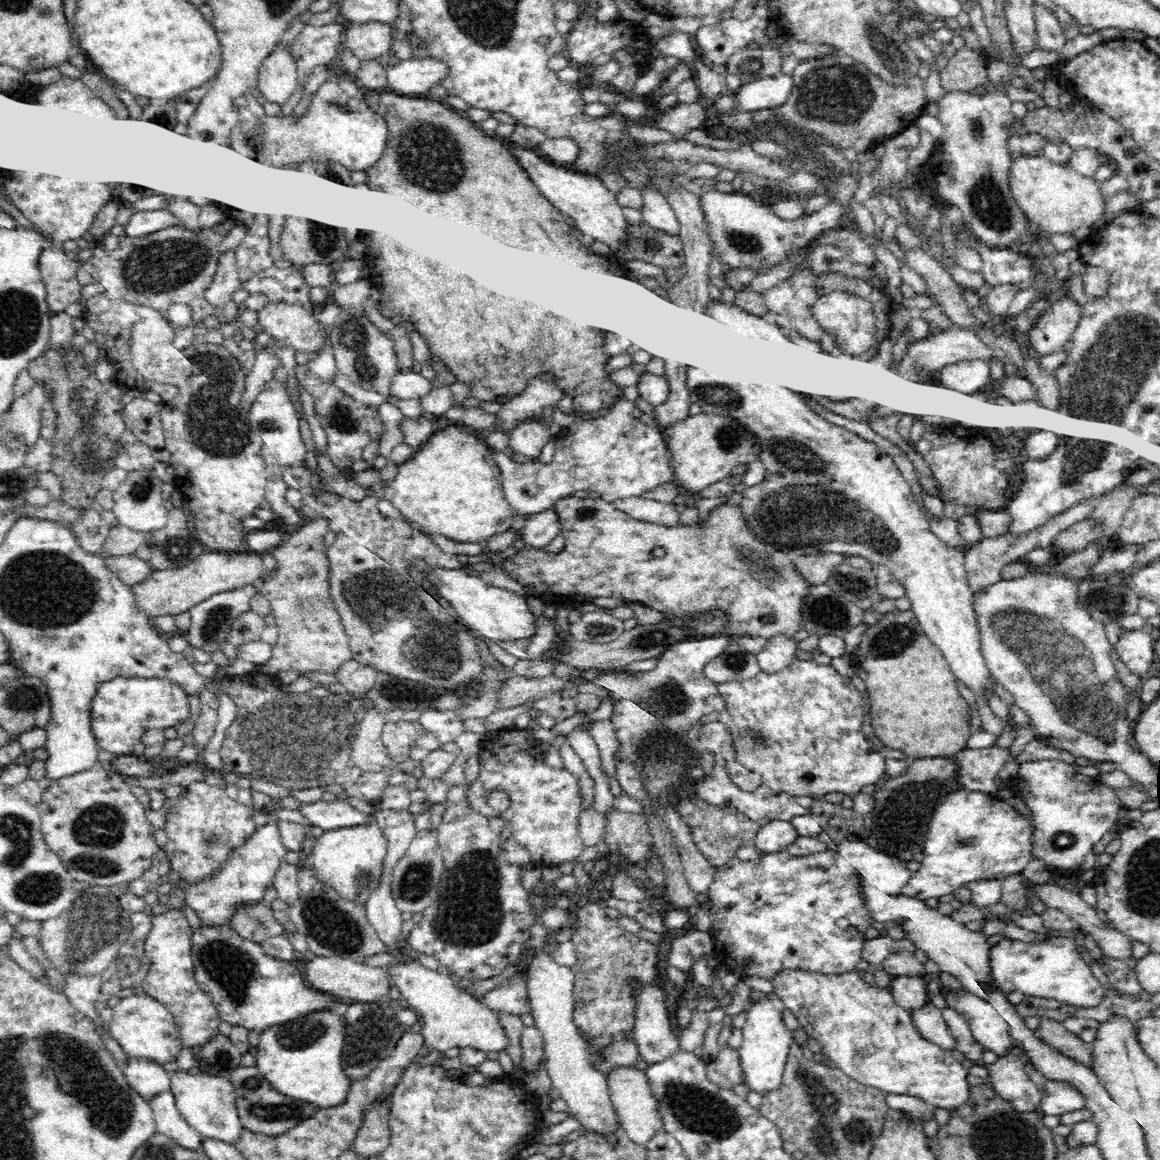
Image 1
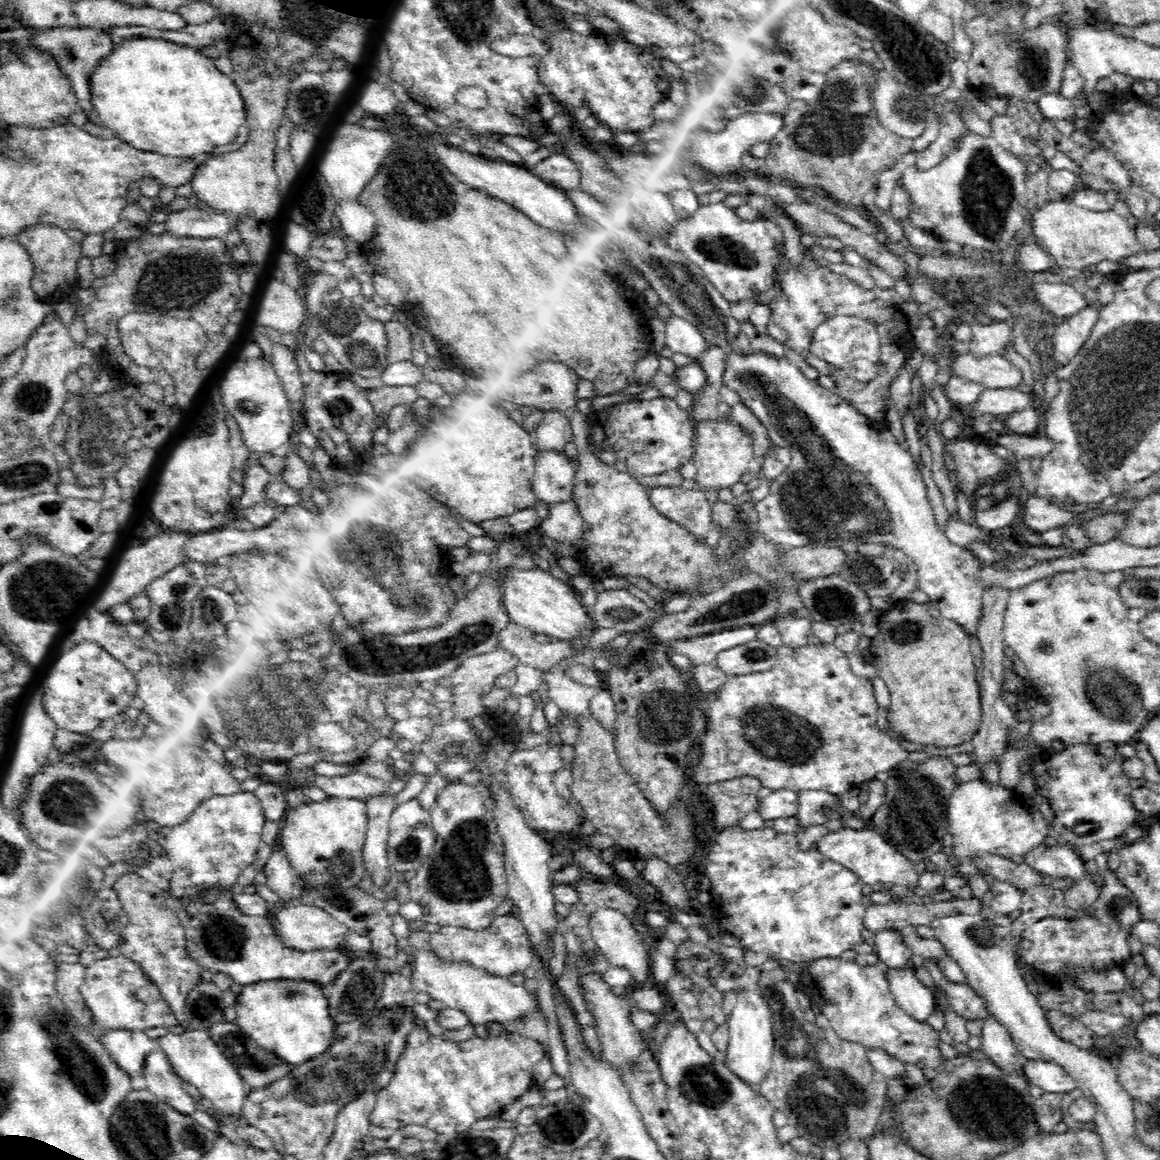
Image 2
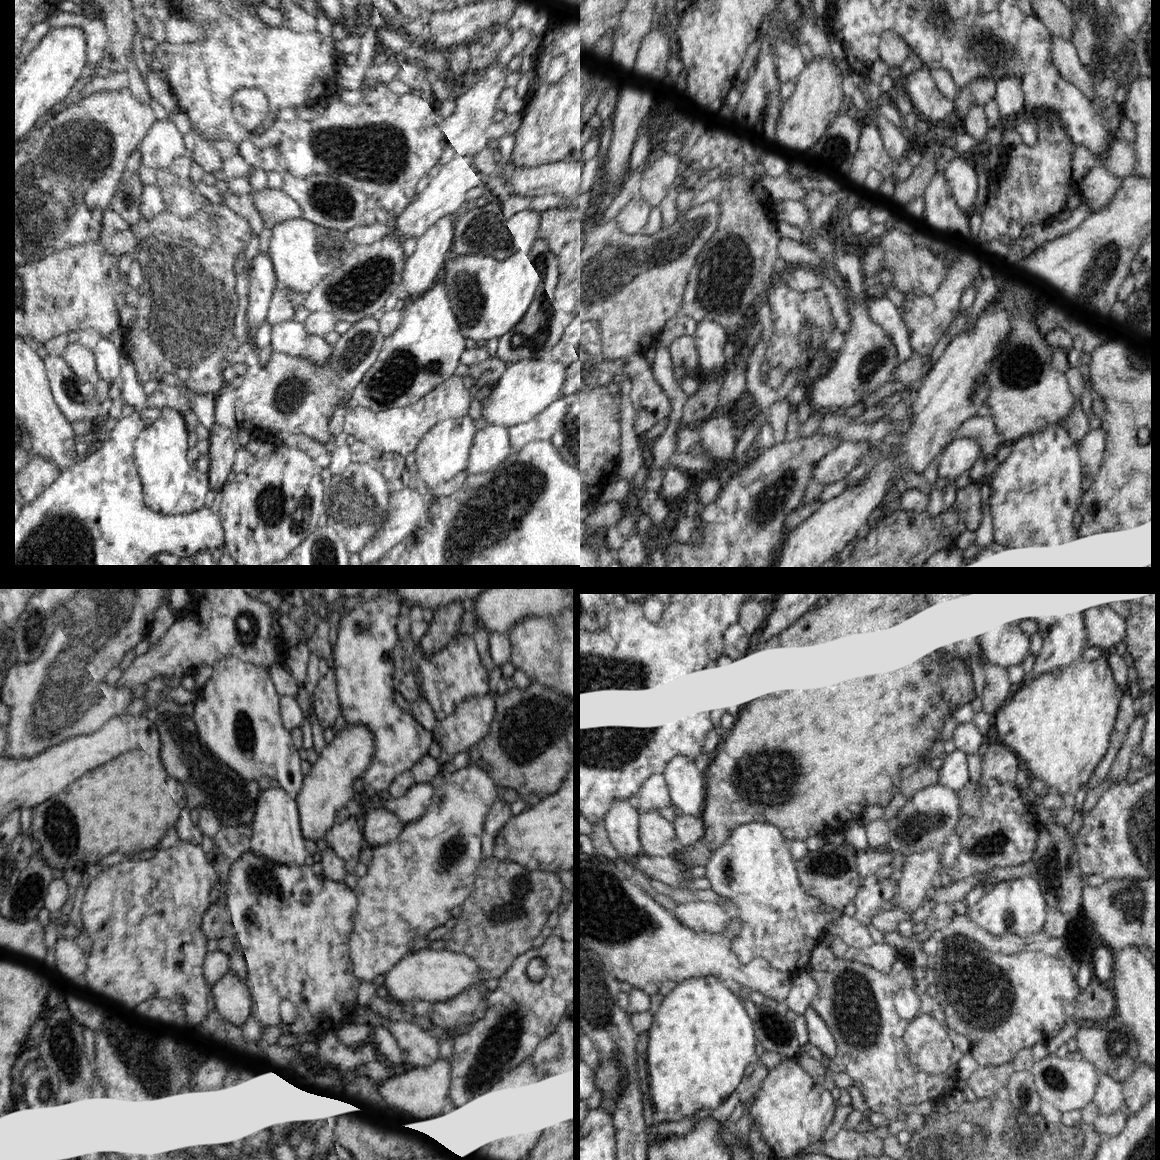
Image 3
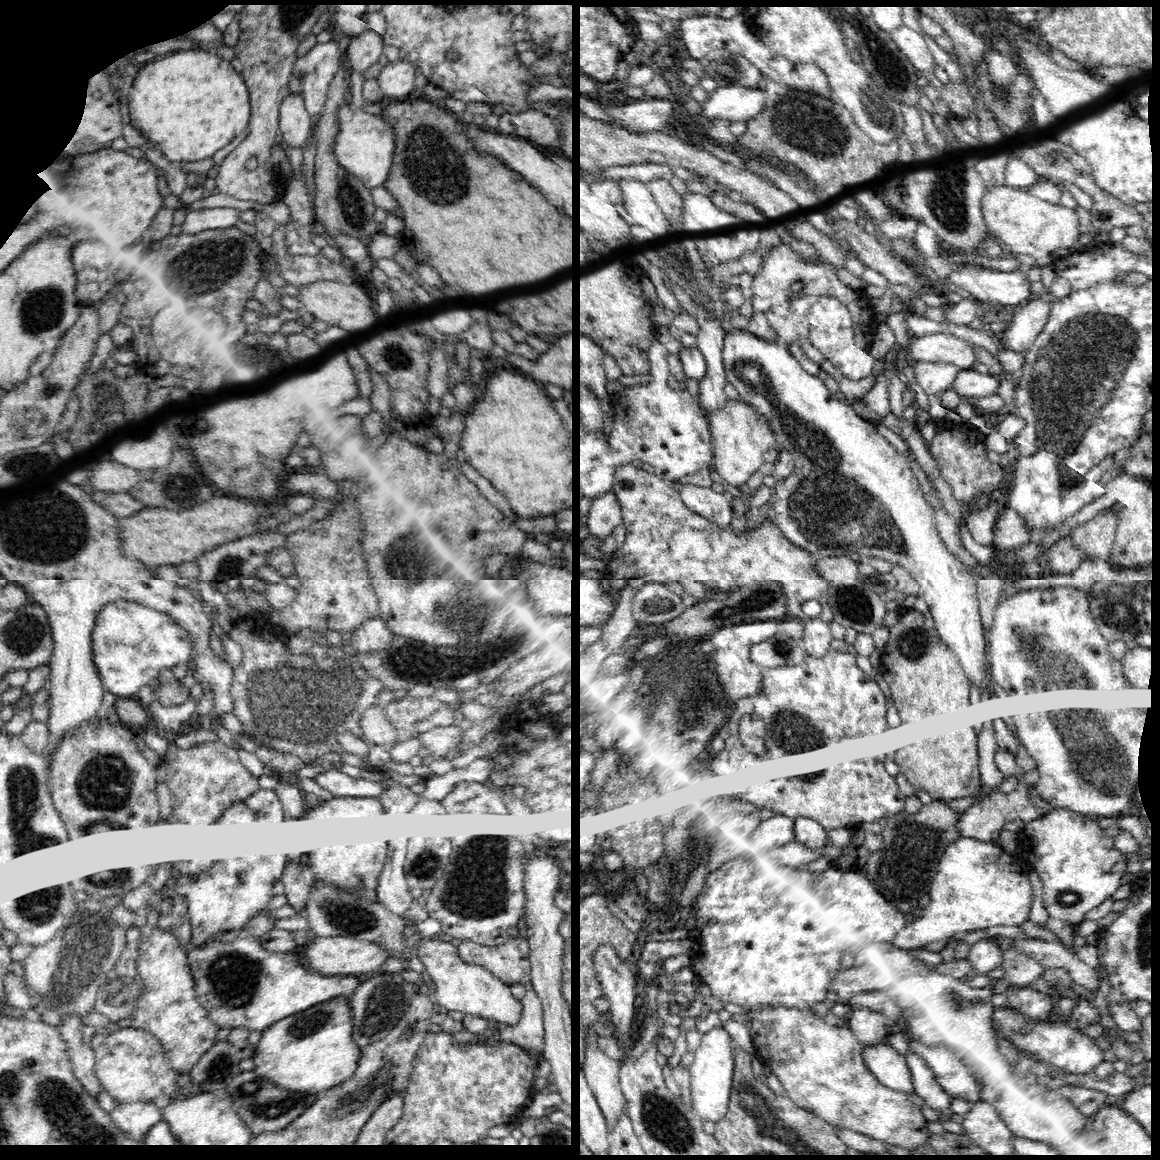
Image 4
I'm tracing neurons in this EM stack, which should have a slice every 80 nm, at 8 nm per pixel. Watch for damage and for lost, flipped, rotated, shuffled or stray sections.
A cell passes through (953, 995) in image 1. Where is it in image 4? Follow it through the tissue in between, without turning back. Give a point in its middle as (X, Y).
(950, 1074)

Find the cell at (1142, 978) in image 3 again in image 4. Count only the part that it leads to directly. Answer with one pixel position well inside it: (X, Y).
(160, 537)

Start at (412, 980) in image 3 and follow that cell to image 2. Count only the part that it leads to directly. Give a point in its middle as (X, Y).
(750, 1054)

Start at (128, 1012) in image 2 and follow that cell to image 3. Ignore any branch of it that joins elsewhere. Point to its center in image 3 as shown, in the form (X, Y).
(444, 450)

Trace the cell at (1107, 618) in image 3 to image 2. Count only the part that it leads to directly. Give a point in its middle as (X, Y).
(565, 523)

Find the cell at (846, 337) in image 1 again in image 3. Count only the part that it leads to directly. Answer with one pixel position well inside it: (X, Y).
(920, 269)

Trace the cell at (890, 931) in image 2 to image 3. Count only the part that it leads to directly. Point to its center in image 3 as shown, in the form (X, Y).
(380, 825)

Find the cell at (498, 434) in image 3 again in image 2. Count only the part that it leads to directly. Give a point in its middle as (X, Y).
(127, 1049)

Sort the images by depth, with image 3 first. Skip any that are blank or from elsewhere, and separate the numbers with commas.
3, 1, 4, 2

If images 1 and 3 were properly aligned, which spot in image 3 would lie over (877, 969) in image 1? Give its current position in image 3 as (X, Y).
(355, 863)

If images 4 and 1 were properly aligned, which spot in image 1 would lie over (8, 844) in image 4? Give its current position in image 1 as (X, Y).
(10, 878)

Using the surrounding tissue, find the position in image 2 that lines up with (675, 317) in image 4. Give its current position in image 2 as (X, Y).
(669, 334)

